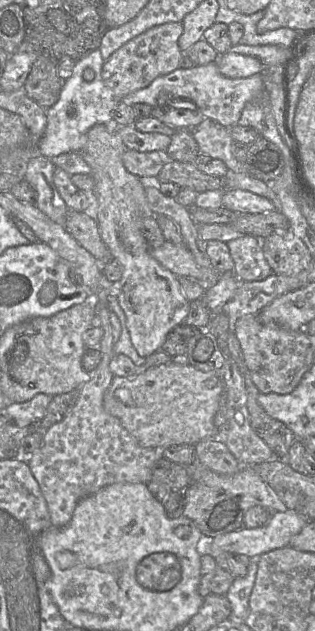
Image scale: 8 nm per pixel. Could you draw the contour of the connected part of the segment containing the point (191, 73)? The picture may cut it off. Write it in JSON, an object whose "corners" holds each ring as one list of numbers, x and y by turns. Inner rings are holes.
{"corners":[[215,63,194,66,190,69,177,69,174,72,158,77,149,86,128,94,120,102,126,105,148,104,152,107,165,104,165,100,186,100,193,102,205,118,211,119,224,127,237,125,241,113,247,103,259,98,265,91,261,74,248,78,226,78,218,70]]}

